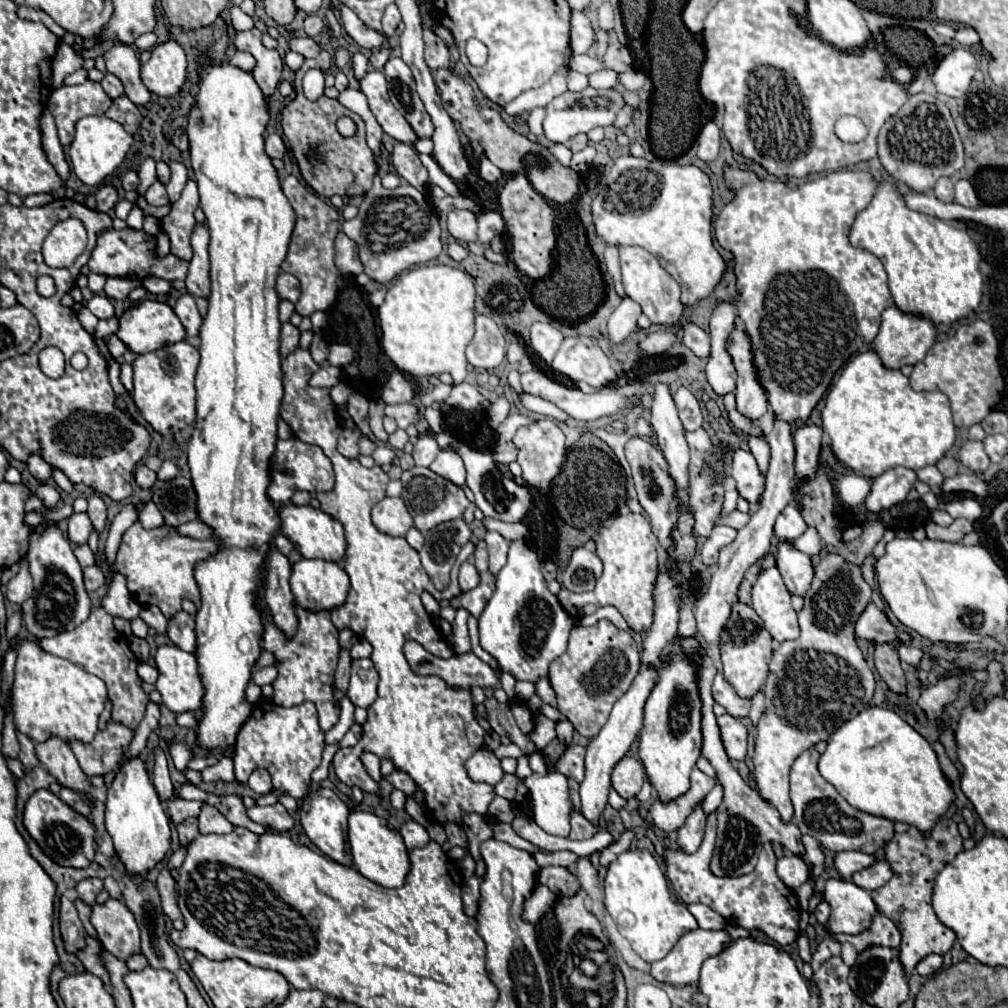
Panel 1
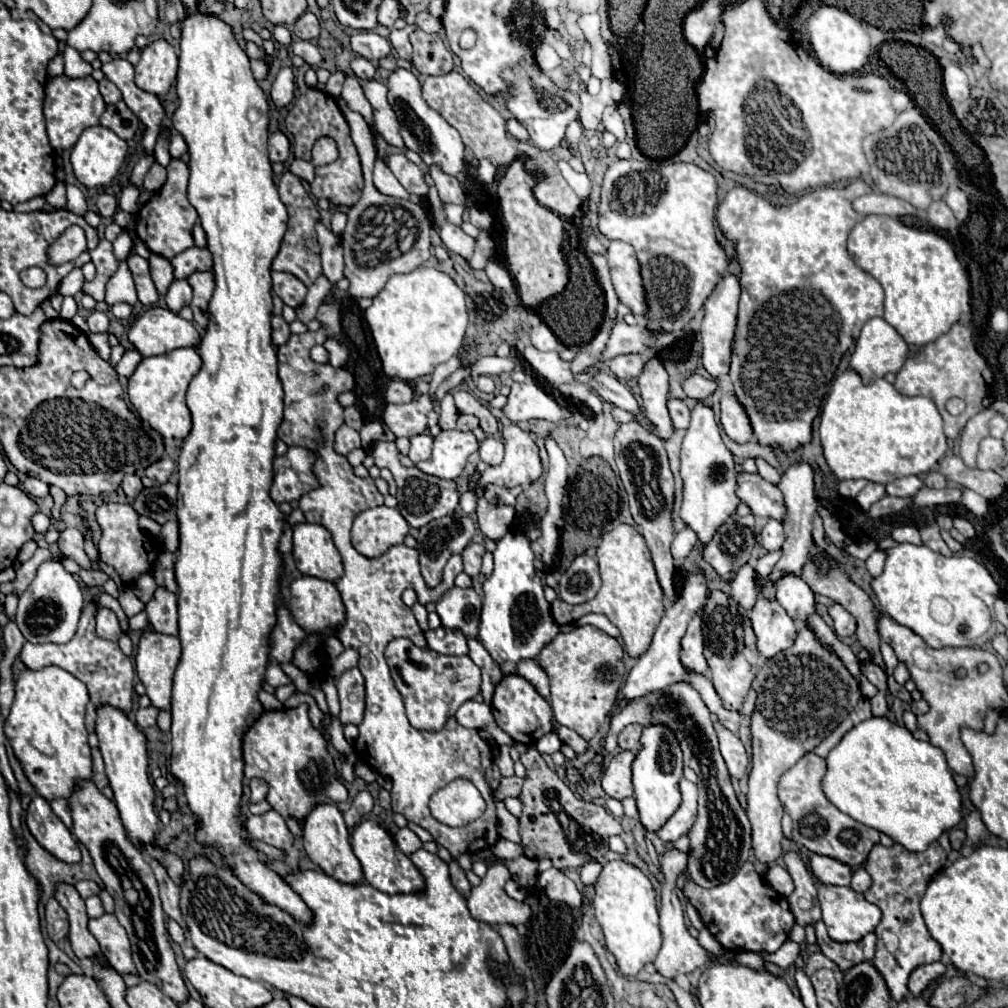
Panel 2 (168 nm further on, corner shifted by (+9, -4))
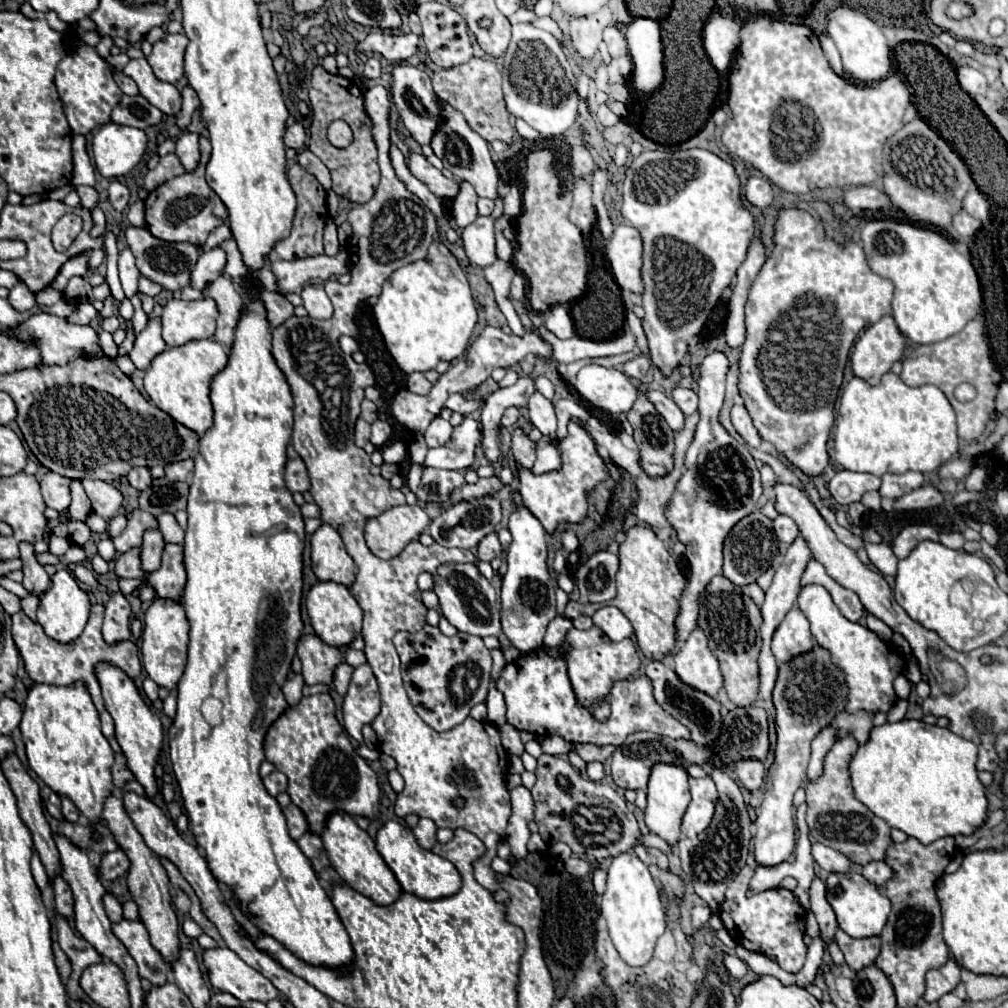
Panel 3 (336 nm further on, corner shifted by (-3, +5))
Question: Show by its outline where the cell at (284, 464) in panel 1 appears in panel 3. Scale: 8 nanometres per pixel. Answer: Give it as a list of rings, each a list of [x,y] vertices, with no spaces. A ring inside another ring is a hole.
[[[295,458],[295,460],[289,460],[287,462],[285,484],[287,484],[287,488],[291,492],[305,492],[305,490],[309,490],[311,482],[309,482],[307,468],[305,468],[305,464],[303,464],[301,458]]]

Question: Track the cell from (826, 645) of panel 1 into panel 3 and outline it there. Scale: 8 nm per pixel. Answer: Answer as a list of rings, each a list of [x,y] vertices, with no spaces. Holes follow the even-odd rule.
[[[815,646],[811,652],[779,666],[779,676],[773,692],[773,704],[777,708],[777,750],[775,762],[765,782],[765,798],[755,820],[753,836],[753,852],[759,866],[777,866],[785,862],[795,850],[793,794],[807,782],[805,770],[811,754],[811,740],[823,726],[831,724],[837,712],[845,708],[847,688],[843,680],[843,672],[831,662],[829,652],[821,646]]]

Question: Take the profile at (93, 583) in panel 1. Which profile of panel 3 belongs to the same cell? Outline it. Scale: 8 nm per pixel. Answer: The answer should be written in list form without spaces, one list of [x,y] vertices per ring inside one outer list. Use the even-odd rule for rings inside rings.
[[[141,546],[131,548],[131,550],[125,552],[125,554],[119,554],[119,556],[115,558],[115,574],[117,574],[119,578],[143,578],[145,572],[143,572],[143,568],[141,568],[141,558],[139,558],[139,554],[141,554]]]

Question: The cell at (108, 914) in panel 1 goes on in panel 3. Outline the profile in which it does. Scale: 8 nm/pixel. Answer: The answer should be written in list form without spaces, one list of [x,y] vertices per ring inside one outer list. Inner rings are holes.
[[[121,920],[119,924],[113,924],[113,932],[137,962],[141,978],[149,980],[153,986],[161,986],[167,982],[169,964],[165,964],[163,956],[151,946],[149,932],[141,922]]]

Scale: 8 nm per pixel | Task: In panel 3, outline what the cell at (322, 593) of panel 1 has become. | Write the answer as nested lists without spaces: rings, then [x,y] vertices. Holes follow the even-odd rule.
[[[317,582],[309,594],[307,594],[307,612],[311,618],[311,626],[315,634],[329,646],[335,648],[345,648],[349,646],[355,636],[361,632],[361,622],[363,622],[363,610],[357,604],[357,600],[351,596],[349,588],[343,584],[335,582]]]

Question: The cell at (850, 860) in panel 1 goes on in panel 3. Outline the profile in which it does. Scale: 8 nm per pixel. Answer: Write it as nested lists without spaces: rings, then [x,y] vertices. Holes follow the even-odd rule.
[[[813,844],[813,858],[827,872],[849,872],[849,858],[825,844]]]

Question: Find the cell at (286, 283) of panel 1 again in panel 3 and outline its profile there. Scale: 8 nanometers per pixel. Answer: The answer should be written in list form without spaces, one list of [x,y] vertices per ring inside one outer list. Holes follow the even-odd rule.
[[[345,250],[337,252],[335,256],[309,256],[301,260],[273,260],[271,272],[275,274],[277,288],[281,294],[301,294],[301,290],[309,284],[327,282],[331,276],[341,276],[349,272],[349,256]]]

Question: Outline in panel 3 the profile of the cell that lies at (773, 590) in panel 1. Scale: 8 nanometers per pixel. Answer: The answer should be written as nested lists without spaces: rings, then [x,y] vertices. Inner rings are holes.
[[[799,608],[789,610],[789,614],[777,628],[771,642],[775,660],[789,662],[793,656],[811,652],[813,646],[815,646],[815,640],[813,640],[813,634],[809,632],[809,620]]]

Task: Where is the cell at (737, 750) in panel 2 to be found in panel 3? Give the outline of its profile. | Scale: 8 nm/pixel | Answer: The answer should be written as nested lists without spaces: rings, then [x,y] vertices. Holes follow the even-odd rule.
[[[741,760],[741,762],[735,764],[733,772],[749,792],[755,792],[763,786],[765,768],[759,760]]]

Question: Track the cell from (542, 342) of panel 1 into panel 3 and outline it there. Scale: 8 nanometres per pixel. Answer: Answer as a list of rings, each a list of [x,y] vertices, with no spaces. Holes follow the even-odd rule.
[[[557,306],[545,312],[545,328],[549,328],[557,338],[571,338],[575,336],[571,314],[565,306]]]

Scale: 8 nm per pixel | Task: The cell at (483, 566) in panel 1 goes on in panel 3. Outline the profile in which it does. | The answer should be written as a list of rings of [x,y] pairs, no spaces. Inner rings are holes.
[[[495,532],[487,534],[481,542],[479,542],[479,552],[477,552],[477,558],[483,560],[483,562],[491,562],[493,558],[499,558],[501,556],[501,544],[499,544],[499,538]]]

